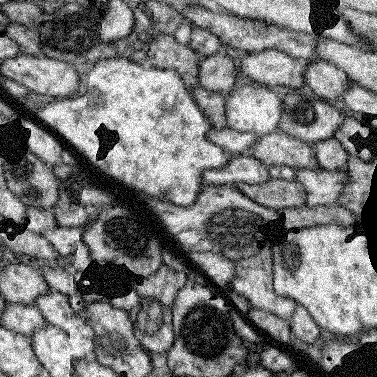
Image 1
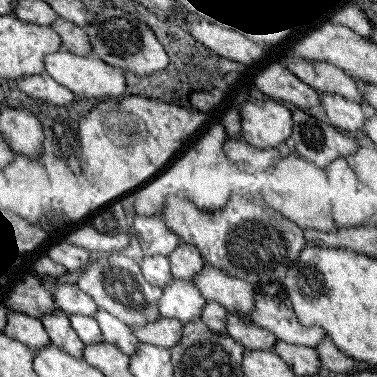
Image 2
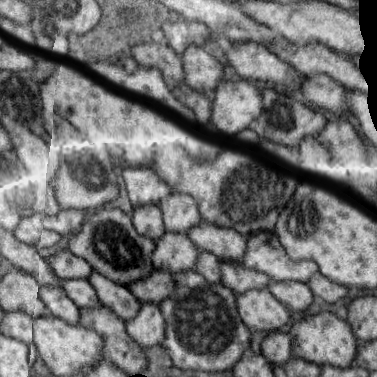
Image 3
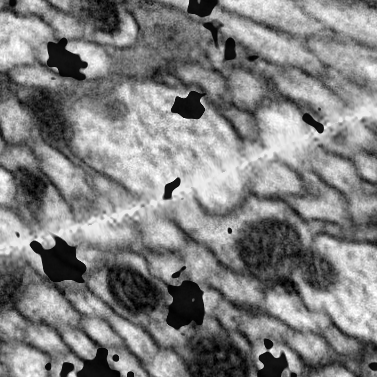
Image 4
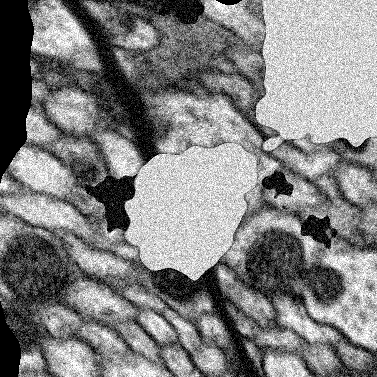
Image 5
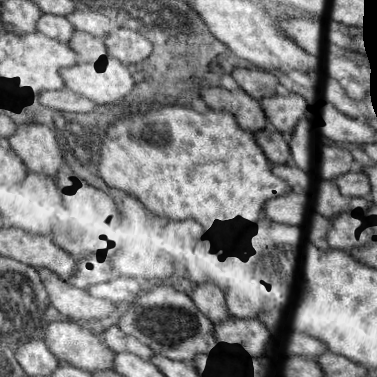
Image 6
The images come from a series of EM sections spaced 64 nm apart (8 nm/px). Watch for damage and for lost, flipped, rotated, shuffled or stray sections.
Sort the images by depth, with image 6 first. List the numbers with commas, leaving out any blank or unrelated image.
6, 5, 4, 3, 2, 1

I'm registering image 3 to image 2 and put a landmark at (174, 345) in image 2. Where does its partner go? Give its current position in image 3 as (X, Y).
(163, 293)

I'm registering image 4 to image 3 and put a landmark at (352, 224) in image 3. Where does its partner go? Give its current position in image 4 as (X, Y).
(362, 277)

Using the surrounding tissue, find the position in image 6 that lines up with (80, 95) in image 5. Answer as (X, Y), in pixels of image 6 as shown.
(37, 129)

